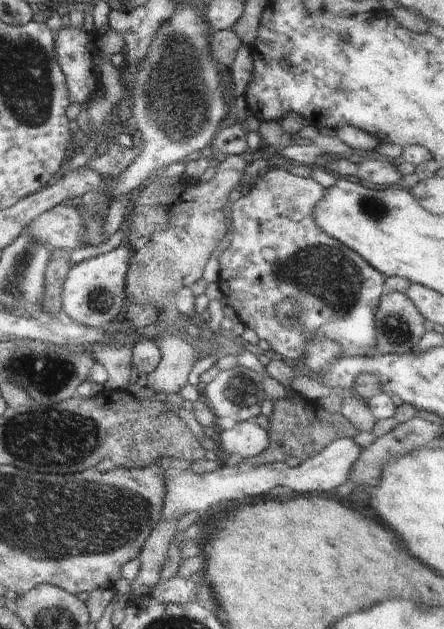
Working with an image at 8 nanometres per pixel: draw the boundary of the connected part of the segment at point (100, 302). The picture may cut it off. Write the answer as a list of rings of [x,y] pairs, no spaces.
[[[124,240],[116,249],[74,265],[62,283],[60,303],[66,317],[94,328],[101,327],[119,317],[125,299],[125,280],[132,255],[130,243]]]

